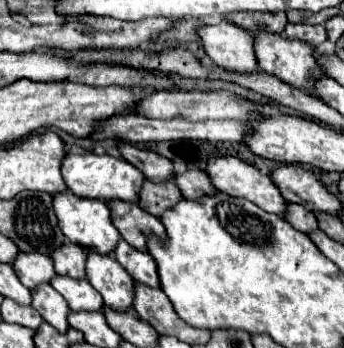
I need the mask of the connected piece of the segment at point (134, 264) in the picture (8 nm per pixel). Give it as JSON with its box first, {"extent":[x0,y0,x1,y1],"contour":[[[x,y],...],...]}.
{"extent":[115,240,159,288],"contour":[[[121,240],[115,248],[115,258],[119,260],[119,264],[123,264],[123,268],[139,282],[151,288],[159,288],[159,276],[157,276],[157,266],[155,260],[151,258],[151,254],[147,252],[139,252],[133,246],[129,246],[125,240]]]}

